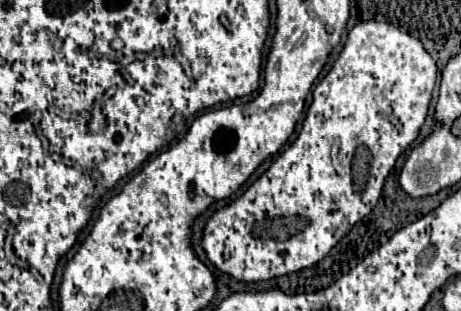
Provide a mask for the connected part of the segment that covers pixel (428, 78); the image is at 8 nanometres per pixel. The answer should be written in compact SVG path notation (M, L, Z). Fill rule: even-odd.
M358 23L348 33L348 41L330 73L314 89L312 105L298 139L252 187L248 187L240 199L208 219L204 229L206 237L202 241L208 259L220 271L240 281L266 281L318 263L360 219L372 211L372 203L376 207L384 181L394 169L396 159L416 141L420 127L424 125L436 73L434 59L424 51L418 39L388 23ZM336 143L338 155L332 151ZM302 199L312 199L312 207L300 207Z

